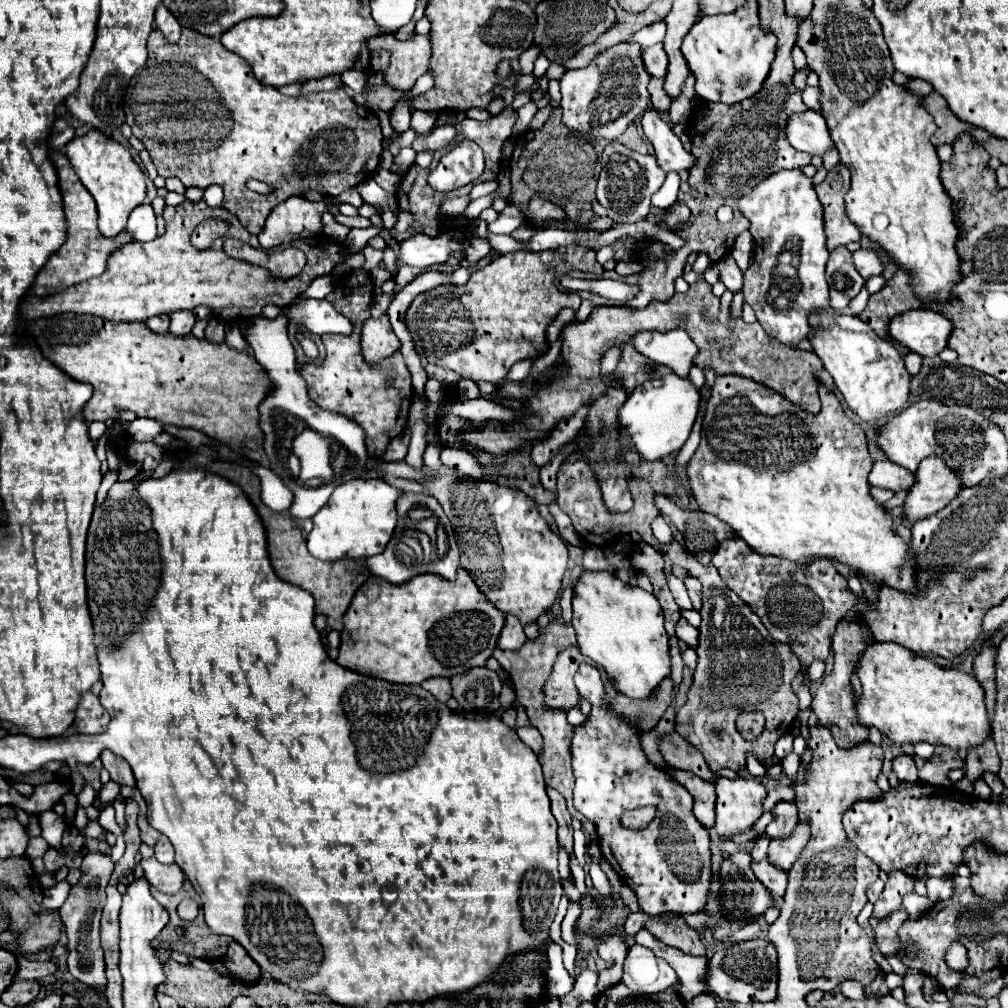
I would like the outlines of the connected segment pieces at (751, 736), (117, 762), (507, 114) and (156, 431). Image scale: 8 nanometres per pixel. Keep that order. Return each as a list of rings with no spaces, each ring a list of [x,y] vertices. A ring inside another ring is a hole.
[[[745,712],[745,720],[737,720],[737,730],[745,740],[755,740],[763,732],[763,724],[765,718],[761,712],[751,712],[751,714]]]
[[[103,750],[99,758],[101,758],[103,766],[107,768],[107,772],[111,774],[111,780],[119,782],[121,786],[135,786],[135,778],[133,778],[131,766],[129,766],[123,758],[115,756],[115,754],[109,752],[109,750]]]
[[[505,108],[499,116],[493,116],[489,120],[471,120],[463,118],[455,124],[457,130],[457,140],[469,138],[477,146],[481,146],[485,154],[485,172],[483,180],[493,180],[499,174],[499,158],[501,158],[501,148],[503,142],[511,136],[511,128],[517,120],[517,112],[511,108]]]
[[[135,418],[127,428],[127,434],[139,442],[153,442],[161,432],[163,426],[159,424],[159,420],[147,420],[147,418]]]

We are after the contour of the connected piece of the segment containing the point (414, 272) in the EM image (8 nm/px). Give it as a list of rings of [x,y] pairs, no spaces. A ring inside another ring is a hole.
[[[403,264],[403,268],[399,268],[399,272],[397,272],[397,276],[395,276],[397,286],[395,286],[395,290],[393,290],[393,292],[401,290],[405,284],[409,284],[409,282],[411,282],[415,276],[419,276],[419,274],[421,274],[421,268],[411,268],[411,266]]]

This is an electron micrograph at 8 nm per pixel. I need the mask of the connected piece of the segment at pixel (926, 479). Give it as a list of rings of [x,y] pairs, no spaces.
[[[925,458],[915,472],[915,486],[911,486],[907,492],[901,520],[911,528],[915,522],[945,508],[959,490],[959,478],[945,466],[941,458]]]

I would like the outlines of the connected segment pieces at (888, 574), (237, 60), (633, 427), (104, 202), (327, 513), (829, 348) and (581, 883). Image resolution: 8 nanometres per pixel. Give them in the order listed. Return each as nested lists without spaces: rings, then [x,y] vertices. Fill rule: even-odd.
[[[717,376],[715,386],[711,388],[711,398],[707,402],[707,412],[705,412],[705,420],[703,420],[703,432],[701,432],[701,452],[695,452],[693,458],[687,464],[687,484],[697,500],[699,510],[715,514],[719,520],[727,522],[753,550],[757,552],[769,552],[769,554],[777,554],[777,556],[785,556],[793,562],[809,562],[813,558],[821,558],[821,556],[829,556],[835,558],[847,566],[857,568],[861,574],[865,574],[869,580],[881,584],[885,582],[891,588],[903,590],[903,592],[917,592],[915,582],[913,582],[913,560],[907,556],[909,554],[909,546],[903,538],[895,536],[895,532],[891,530],[891,518],[885,514],[883,506],[879,502],[875,502],[869,496],[869,482],[867,482],[867,474],[871,470],[871,456],[867,450],[867,440],[865,434],[859,426],[855,426],[843,412],[839,400],[835,394],[831,394],[823,384],[819,386],[819,396],[821,396],[821,412],[817,416],[807,414],[803,408],[791,404],[787,398],[783,398],[777,392],[771,392],[771,388],[763,388],[761,384],[753,382],[753,380],[745,380],[741,376]]]
[[[183,28],[177,44],[169,44],[159,30],[153,30],[147,40],[147,50],[147,66],[133,76],[125,92],[125,116],[133,136],[145,144],[159,176],[177,176],[185,188],[195,186],[205,190],[211,184],[221,186],[225,192],[223,208],[237,214],[251,234],[259,234],[269,212],[289,196],[299,196],[303,190],[339,196],[377,170],[383,152],[383,134],[377,116],[369,108],[357,106],[345,90],[285,98],[277,88],[261,86],[249,64],[241,56],[225,50],[217,36],[201,36],[189,28]],[[249,178],[269,184],[273,192],[257,194],[247,190],[245,182]]]
[[[667,374],[659,380],[647,380],[635,392],[629,394],[627,402],[619,408],[619,444],[623,450],[635,448],[639,458],[655,462],[677,452],[693,428],[699,404],[699,390],[681,376]]]
[[[89,130],[85,136],[71,140],[65,146],[65,154],[79,180],[97,202],[99,232],[107,238],[115,238],[125,228],[131,210],[145,200],[145,174],[135,164],[131,152],[125,146],[117,144],[99,130]]]
[[[351,478],[335,488],[331,500],[313,516],[313,530],[309,532],[309,552],[319,560],[337,558],[367,558],[381,554],[391,540],[397,526],[397,500],[403,490],[395,488],[383,478]]]
[[[815,312],[809,316],[809,324],[809,342],[813,352],[821,358],[825,370],[835,380],[847,406],[863,422],[879,420],[893,410],[903,410],[911,392],[913,376],[905,368],[905,358],[889,340],[879,338],[867,322],[853,314]]]
[[[571,855],[570,857],[570,867],[573,874],[574,885],[579,890],[582,897],[586,896],[587,895],[587,887],[585,884],[586,873],[579,865],[579,862],[575,855]]]

